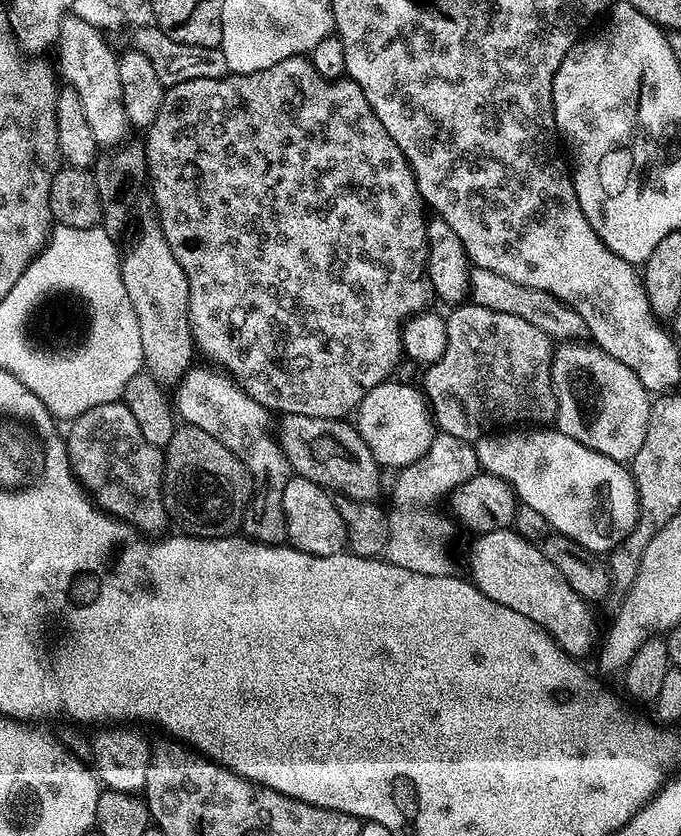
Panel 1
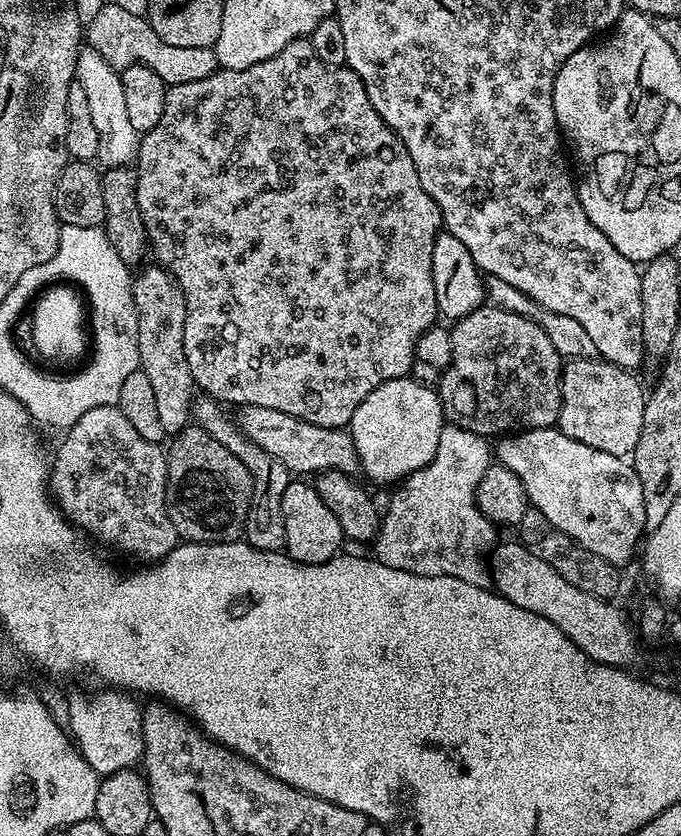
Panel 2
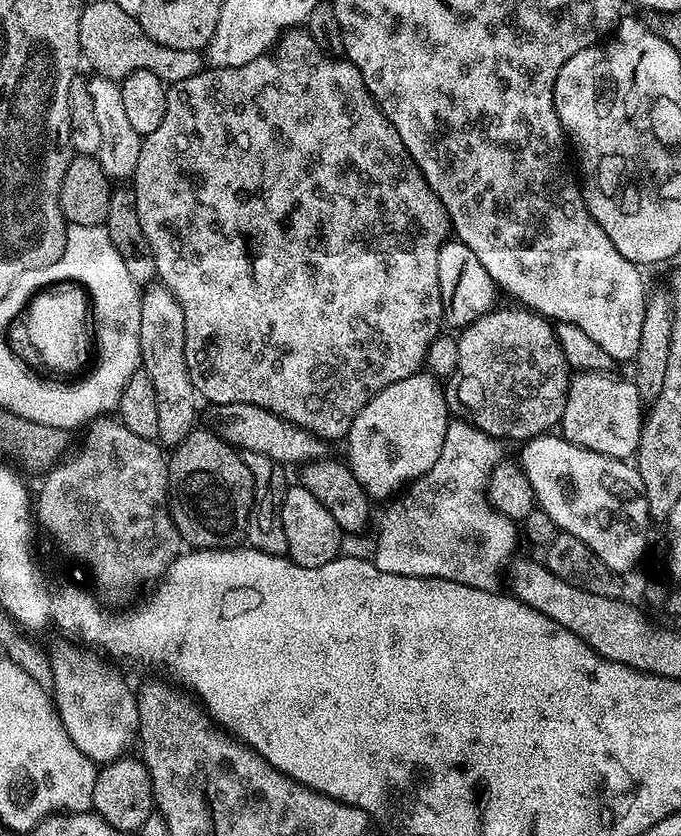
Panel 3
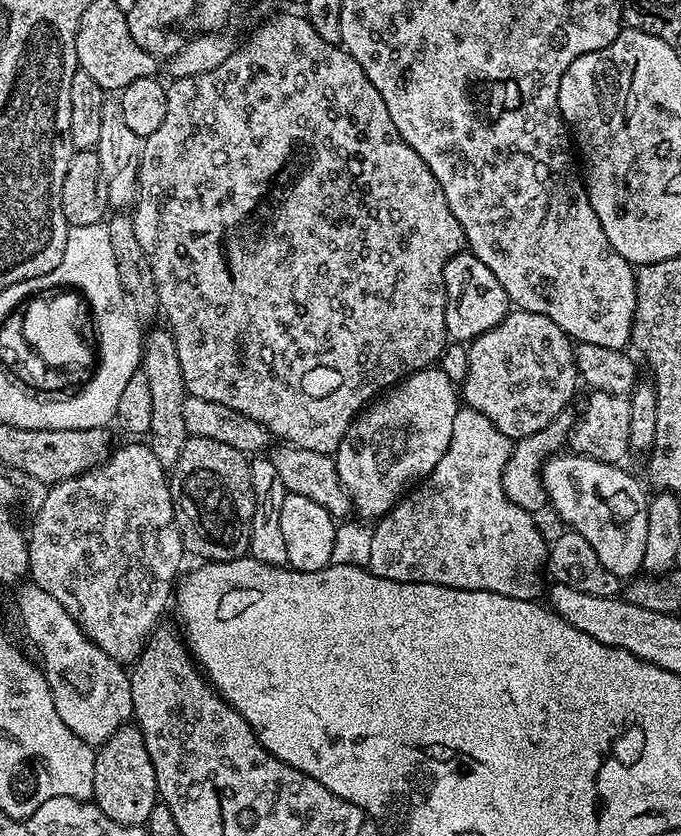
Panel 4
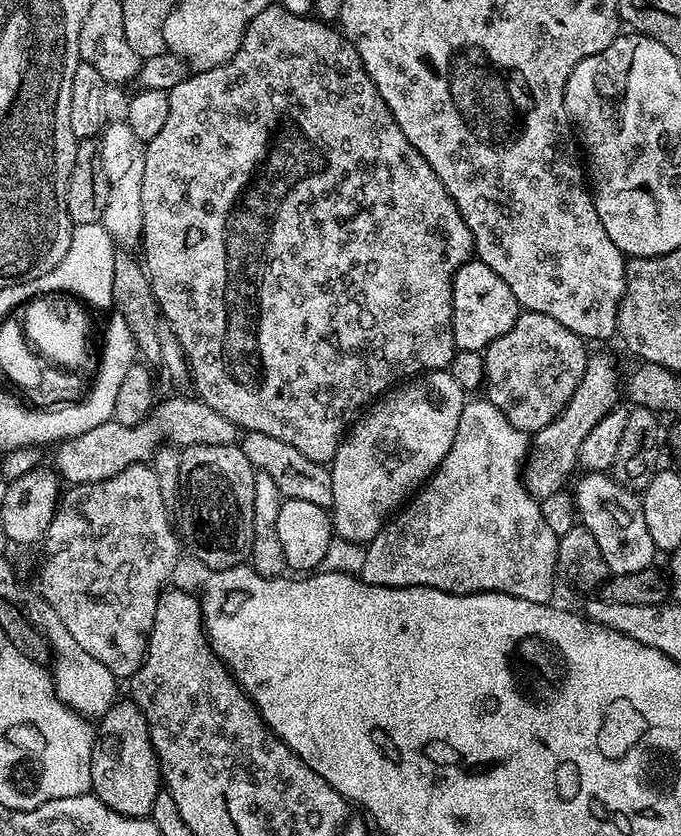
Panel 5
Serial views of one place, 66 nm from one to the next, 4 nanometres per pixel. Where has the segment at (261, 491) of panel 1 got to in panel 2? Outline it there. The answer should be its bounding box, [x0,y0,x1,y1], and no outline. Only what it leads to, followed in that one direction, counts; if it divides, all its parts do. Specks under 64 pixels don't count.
[194,398,290,552]

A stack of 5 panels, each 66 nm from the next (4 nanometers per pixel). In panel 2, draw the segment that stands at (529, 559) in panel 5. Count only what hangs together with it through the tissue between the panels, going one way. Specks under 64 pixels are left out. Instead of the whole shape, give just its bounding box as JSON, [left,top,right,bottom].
[374,423,498,588]

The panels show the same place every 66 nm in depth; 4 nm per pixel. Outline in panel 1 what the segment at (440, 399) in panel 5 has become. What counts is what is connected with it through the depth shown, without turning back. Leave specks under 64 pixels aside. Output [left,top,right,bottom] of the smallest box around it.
[354,378,434,470]

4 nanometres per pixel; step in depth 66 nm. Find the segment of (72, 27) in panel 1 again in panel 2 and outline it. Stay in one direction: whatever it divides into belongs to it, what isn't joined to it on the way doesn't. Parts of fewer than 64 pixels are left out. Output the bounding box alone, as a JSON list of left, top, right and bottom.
[75,46,142,169]

